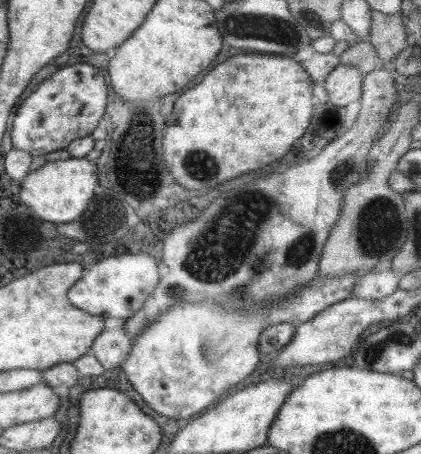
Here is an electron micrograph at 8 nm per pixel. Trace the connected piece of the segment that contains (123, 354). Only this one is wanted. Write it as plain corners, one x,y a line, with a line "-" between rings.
124,324
115,329
104,331
94,343
91,352
97,360
109,369
122,368
123,363
129,358
134,343
126,332

